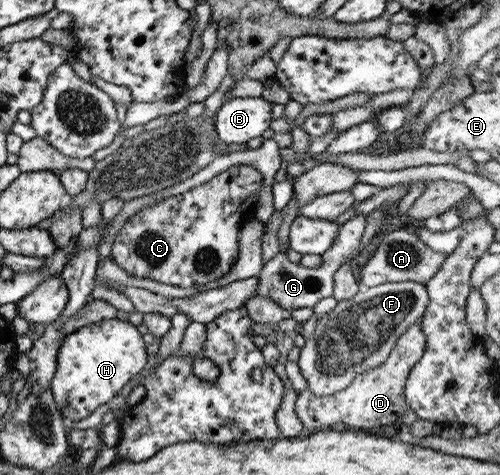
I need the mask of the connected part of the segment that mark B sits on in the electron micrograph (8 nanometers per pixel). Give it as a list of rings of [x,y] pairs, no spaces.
[[[232,98],[220,104],[214,118],[214,131],[219,141],[245,143],[261,136],[272,119],[272,103],[263,98]]]

